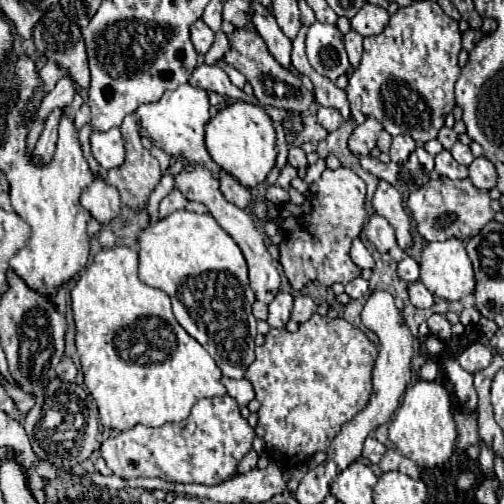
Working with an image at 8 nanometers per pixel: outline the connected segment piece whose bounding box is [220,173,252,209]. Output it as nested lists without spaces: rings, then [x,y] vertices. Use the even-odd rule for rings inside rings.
[[[222,173],[222,177],[220,177],[220,191],[222,191],[222,195],[230,201],[230,203],[234,203],[236,207],[240,207],[240,209],[244,209],[248,203],[250,203],[250,199],[252,199],[252,195],[250,195],[250,191],[246,189],[246,187],[242,187],[232,175],[224,175]]]

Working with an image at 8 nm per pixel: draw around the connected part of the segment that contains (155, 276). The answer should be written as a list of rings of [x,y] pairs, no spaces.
[[[182,209],[164,219],[152,221],[146,229],[142,229],[138,233],[138,245],[140,281],[168,293],[168,297],[172,299],[172,311],[176,321],[210,353],[210,357],[222,369],[224,377],[244,379],[246,369],[254,361],[256,319],[252,315],[252,303],[256,301],[256,297],[248,285],[246,259],[240,247],[234,243],[234,239],[216,223],[216,219],[210,213],[198,215]]]

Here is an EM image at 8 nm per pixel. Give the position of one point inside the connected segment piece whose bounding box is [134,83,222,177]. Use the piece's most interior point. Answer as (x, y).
(175, 124)

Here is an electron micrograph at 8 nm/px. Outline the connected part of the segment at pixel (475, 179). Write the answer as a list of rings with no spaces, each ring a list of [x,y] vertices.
[[[476,157],[472,161],[472,165],[468,167],[468,171],[470,171],[468,177],[474,183],[474,187],[478,187],[478,189],[492,189],[492,187],[496,187],[496,179],[498,179],[496,167],[486,157]]]

